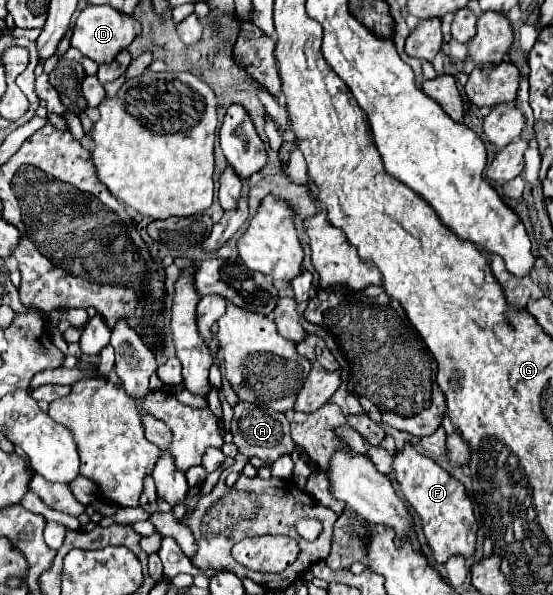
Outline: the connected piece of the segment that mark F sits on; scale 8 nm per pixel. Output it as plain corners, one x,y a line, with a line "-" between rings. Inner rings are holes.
405,441
403,448
393,457
392,468
397,483
407,499
407,503
419,513
421,525
427,537
429,547
433,549
433,557
437,563
445,563
451,555
469,557
475,551
475,517
471,501
465,493
465,487
453,479
446,470
415,447
-
411,446
411,449
409,448

